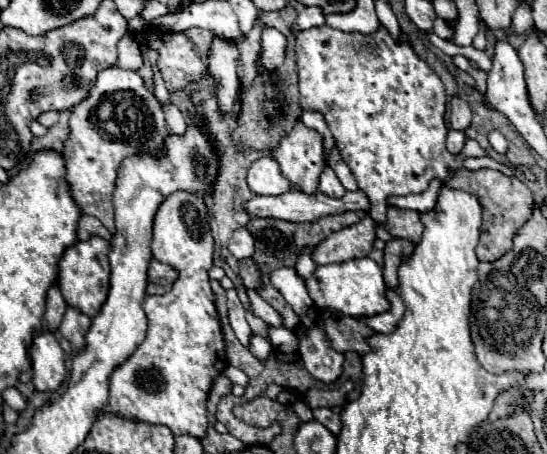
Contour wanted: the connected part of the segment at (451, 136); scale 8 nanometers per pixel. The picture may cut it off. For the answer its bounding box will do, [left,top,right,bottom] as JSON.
[447,130,465,154]

